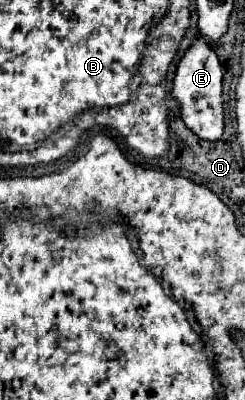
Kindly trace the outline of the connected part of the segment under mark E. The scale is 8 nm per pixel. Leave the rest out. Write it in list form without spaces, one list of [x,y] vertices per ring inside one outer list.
[[[198,37],[196,43],[186,51],[178,63],[172,95],[182,107],[182,119],[192,133],[206,141],[218,141],[224,133],[224,99],[222,99],[222,65],[216,53],[208,47],[204,37]]]

